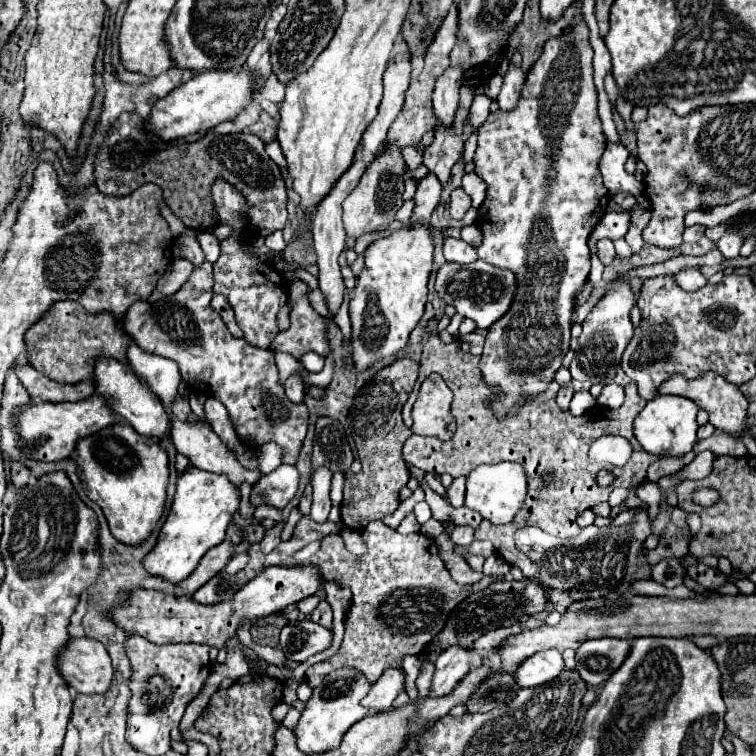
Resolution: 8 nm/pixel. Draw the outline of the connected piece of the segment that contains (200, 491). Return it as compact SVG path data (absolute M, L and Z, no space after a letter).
M188 467L178 477L174 503L160 531L158 543L144 559L146 571L164 577L172 583L180 583L182 579L186 579L196 569L204 553L224 539L226 529L238 509L240 509L240 491L228 479L228 475L218 475L212 479L208 471Z

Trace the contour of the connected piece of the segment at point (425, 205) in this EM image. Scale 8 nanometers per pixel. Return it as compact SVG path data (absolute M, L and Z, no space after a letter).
M428 173L424 179L420 179L418 191L414 195L416 207L414 207L412 217L410 217L408 223L410 225L416 225L416 223L424 223L426 225L430 221L432 211L440 203L440 195L442 195L442 183L438 181L438 177L434 173Z

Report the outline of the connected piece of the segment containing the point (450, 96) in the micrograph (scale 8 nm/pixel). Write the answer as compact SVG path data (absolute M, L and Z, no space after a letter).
M450 67L446 73L438 79L432 103L434 103L434 115L438 117L438 125L444 129L450 129L454 121L454 113L458 109L458 91L462 85L464 69L462 67Z

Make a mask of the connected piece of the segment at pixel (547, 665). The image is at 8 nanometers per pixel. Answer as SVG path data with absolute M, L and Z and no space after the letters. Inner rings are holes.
M556 649L540 651L534 657L528 657L526 661L522 661L522 665L514 673L516 683L520 687L536 687L536 685L550 683L564 671L564 659ZM534 657L538 659L532 661Z

